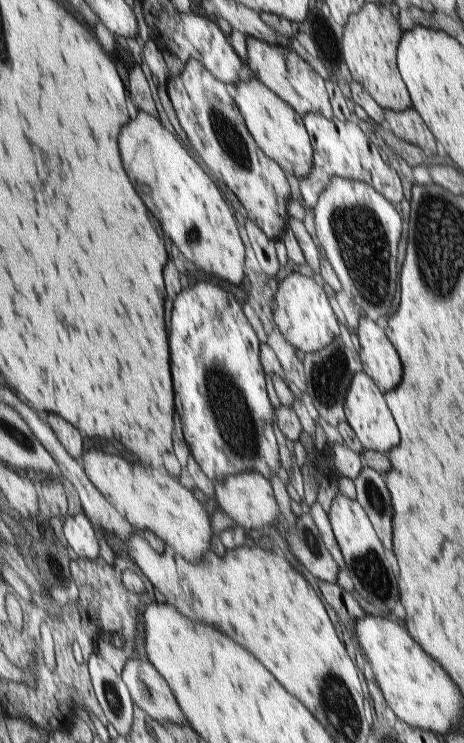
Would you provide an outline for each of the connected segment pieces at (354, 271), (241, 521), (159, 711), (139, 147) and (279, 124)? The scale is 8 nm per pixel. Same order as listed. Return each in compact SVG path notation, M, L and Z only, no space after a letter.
M333 177L320 193L317 202L314 206L316 236L342 289L354 298L354 302L370 320L385 322L380 316L394 310L392 304L398 294L396 244L402 232L400 214L387 197L376 192L371 184L342 177Z
M248 471L239 475L228 476L222 482L213 482L215 486L214 500L218 508L226 513L236 526L249 532L252 529L264 529L279 518L279 506L270 481L256 471Z
M132 657L125 666L124 680L128 683L132 696L146 714L160 723L184 725L186 719L176 698L160 672L149 660Z
M142 110L137 111L136 120L124 128L120 144L124 146L128 172L132 172L132 180L136 180L136 192L148 210L158 216L164 234L197 270L238 286L244 278L244 244L238 234L236 218L210 176L158 118Z
M257 78L237 83L234 102L258 148L265 152L270 160L274 160L284 172L292 172L298 179L307 177L312 170L312 146L302 117Z

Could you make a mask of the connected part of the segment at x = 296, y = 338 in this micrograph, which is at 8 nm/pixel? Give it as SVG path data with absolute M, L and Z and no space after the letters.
M300 272L292 273L279 282L271 311L286 342L294 351L299 349L304 354L314 354L326 348L340 334L342 328L332 311L324 287L315 278L305 277Z

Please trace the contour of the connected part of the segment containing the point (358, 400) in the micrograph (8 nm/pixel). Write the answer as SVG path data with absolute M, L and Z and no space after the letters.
M364 371L356 372L352 377L352 382L348 387L346 398L343 404L344 419L352 427L352 430L358 436L363 450L373 450L376 452L386 453L390 448L398 446L400 442L400 434L398 434L398 426L384 402L382 392L378 390L378 386Z

